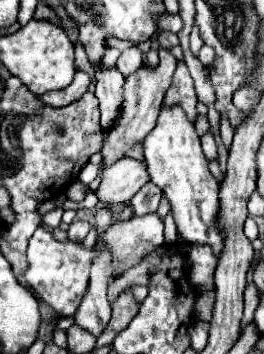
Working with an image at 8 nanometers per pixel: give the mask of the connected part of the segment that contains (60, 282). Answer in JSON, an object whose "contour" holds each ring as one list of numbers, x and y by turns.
{"contour":[[43,226,35,230,33,238,29,240,29,248,27,248,27,272,25,272,25,280,31,288,35,288,35,292,59,314,59,316,73,316,83,300,83,296,87,294,89,288,89,266,93,264,97,252,101,250,99,244,85,248,79,242,57,242,53,238,53,234,49,230,45,230]]}

